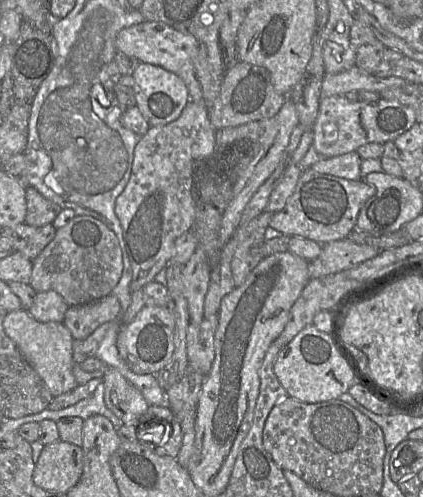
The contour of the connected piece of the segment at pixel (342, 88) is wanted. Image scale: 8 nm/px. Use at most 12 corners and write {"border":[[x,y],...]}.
{"border":[[355,65],[338,74],[325,73],[321,98],[352,90],[379,93],[407,81],[382,78]]}

